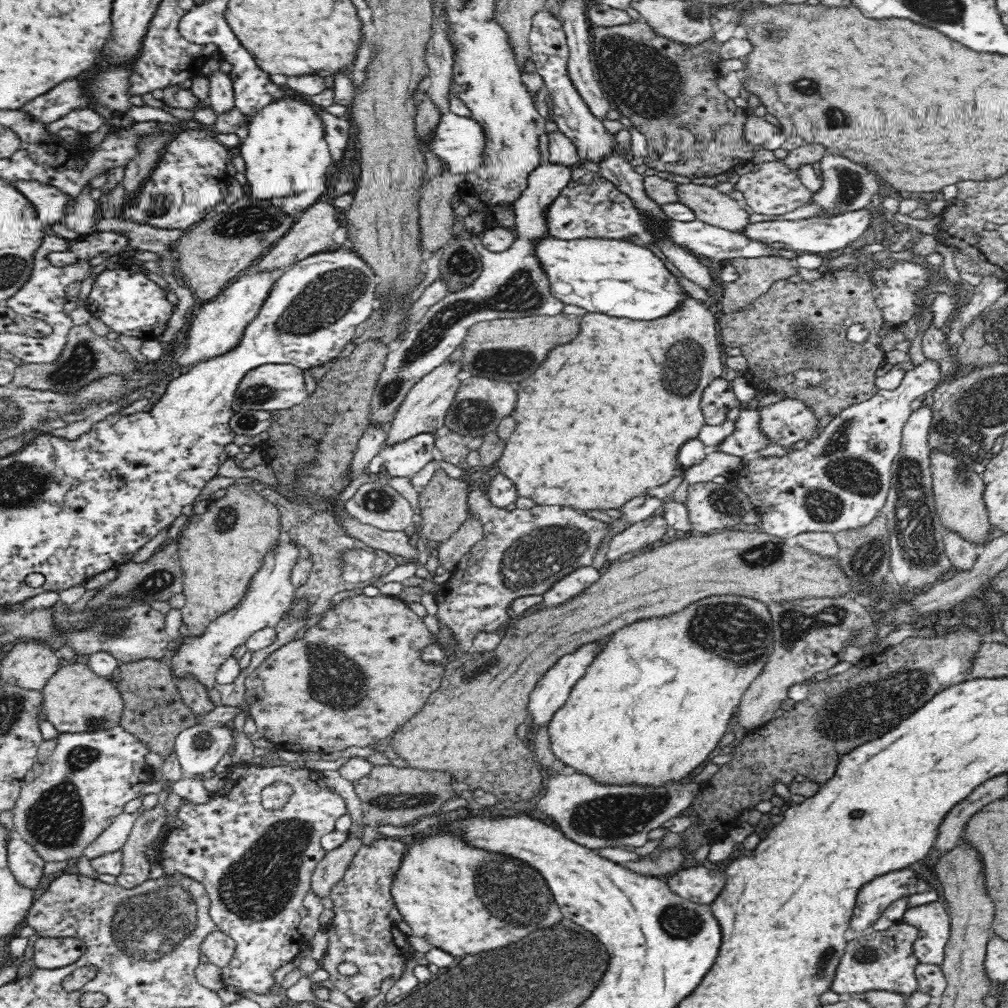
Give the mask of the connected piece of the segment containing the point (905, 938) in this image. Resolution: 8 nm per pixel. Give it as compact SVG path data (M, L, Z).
M902 922L884 931L873 931L867 936L847 942L845 954L836 968L835 980L830 991L841 997L870 990L886 990L895 994L911 995L918 990L915 967L919 964L912 946L919 932L911 925Z

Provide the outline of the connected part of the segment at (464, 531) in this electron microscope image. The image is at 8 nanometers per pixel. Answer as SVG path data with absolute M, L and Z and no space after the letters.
M469 516L448 540L441 542L436 550L439 566L454 572L464 554L482 539L482 523Z

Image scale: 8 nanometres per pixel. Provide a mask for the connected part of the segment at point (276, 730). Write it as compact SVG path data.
M364 593L353 597L346 598L336 604L328 611L321 623L310 628L304 633L304 637L300 640L287 642L284 646L277 648L258 668L252 668L245 680L246 692L245 699L250 705L250 713L256 724L256 728L262 736L270 740L278 748L284 748L284 751L292 750L294 742L298 742L298 738L304 738L304 752L308 750L324 750L324 753L338 752L344 750L348 746L364 746L375 745L382 738L390 738L390 734L394 734L394 730L404 723L408 723L412 716L416 715L424 707L425 702L416 702L416 692L436 692L442 680L442 672L445 668L442 666L428 666L422 661L420 652L424 646L434 642L433 634L426 627L420 616L414 614L412 610L408 610L405 602L400 602L398 596L390 598L390 596L366 596Z

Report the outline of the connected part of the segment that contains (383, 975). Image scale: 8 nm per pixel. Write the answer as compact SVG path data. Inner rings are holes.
M396 838L376 839L370 844L363 844L342 880L338 880L330 890L334 918L324 928L329 944L320 965L328 971L332 985L358 1006L378 996L386 978L392 976L394 981L399 979L405 970L406 958L413 953L404 932L386 918L395 907L391 884L406 850L407 845L396 842ZM342 962L353 962L358 967L358 973L354 976L339 974L337 966Z

